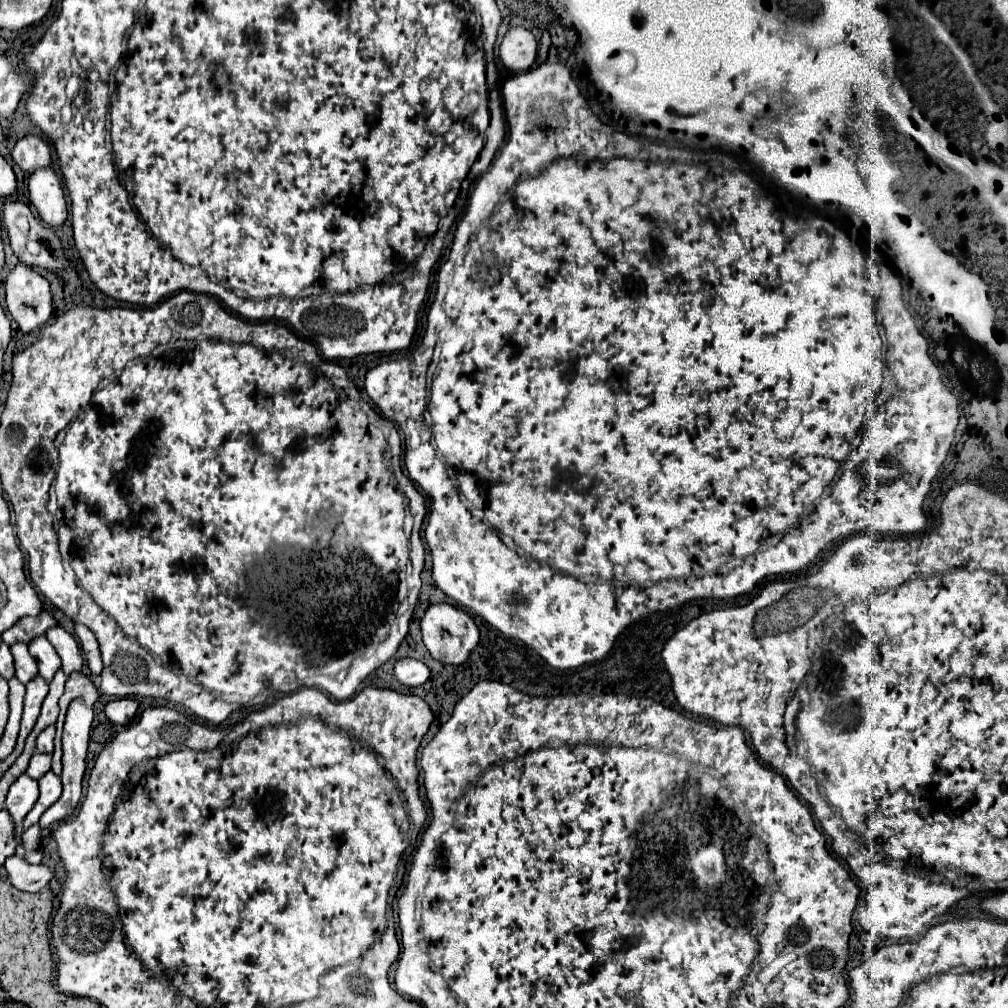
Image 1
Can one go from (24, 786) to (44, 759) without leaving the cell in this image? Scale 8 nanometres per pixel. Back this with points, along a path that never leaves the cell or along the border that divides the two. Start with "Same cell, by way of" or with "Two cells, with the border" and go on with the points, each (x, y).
Two cells, with the border (26, 773), (31, 778), (34, 778), (38, 781)

